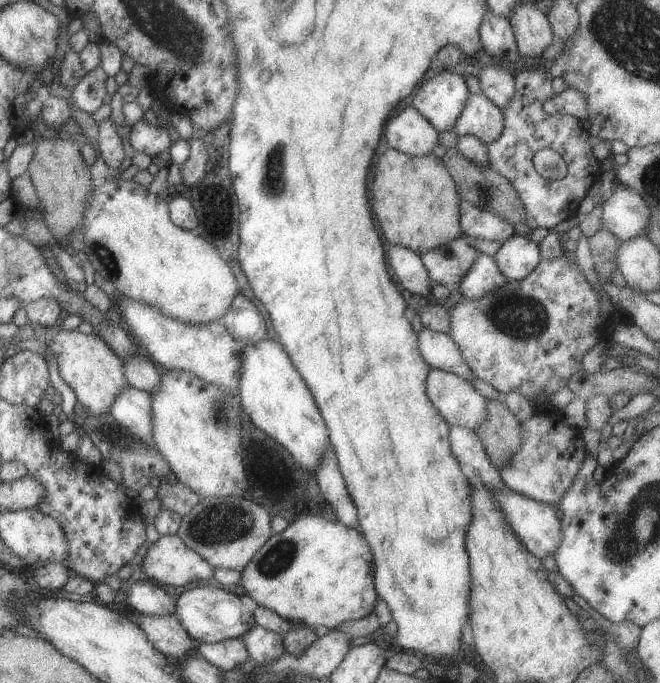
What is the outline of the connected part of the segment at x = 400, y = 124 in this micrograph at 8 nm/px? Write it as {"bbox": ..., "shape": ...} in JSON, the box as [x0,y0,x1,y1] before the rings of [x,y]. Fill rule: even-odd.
{"bbox":[383,106,439,156],"shape":[[[405,106],[391,116],[383,126],[383,136],[391,148],[409,156],[432,154],[439,145],[438,130],[413,106]]]}

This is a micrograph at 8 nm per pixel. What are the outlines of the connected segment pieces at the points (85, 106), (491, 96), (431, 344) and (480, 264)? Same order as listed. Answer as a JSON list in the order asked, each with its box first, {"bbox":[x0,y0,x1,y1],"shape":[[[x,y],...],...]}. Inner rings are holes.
[{"bbox":[66,66,107,115],"shape":[[[101,66],[86,72],[85,76],[69,90],[71,94],[66,101],[70,108],[89,115],[95,112],[103,104],[107,77]]]},{"bbox":[476,65,515,110],"shape":[[[500,65],[483,66],[476,77],[483,96],[503,110],[515,92],[515,82],[511,74]]]},{"bbox":[416,327,475,382],"shape":[[[425,327],[416,334],[419,352],[431,369],[453,373],[467,382],[475,378],[475,374],[465,364],[458,346],[448,334],[431,332]]]},{"bbox":[456,253,507,300],"shape":[[[479,253],[475,258],[475,264],[469,266],[456,286],[467,300],[477,300],[483,294],[491,294],[495,288],[501,288],[507,284],[507,278],[499,272],[494,257],[485,253]]]}]

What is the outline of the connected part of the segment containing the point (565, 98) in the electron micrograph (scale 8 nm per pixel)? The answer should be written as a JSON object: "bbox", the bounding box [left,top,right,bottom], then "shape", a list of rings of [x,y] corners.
{"bbox":[542,88,589,123],"shape":[[[568,88],[563,90],[563,92],[559,92],[559,94],[555,93],[555,96],[551,96],[551,98],[543,102],[542,108],[549,115],[559,112],[565,117],[575,116],[581,123],[584,120],[589,120],[587,118],[587,114],[589,114],[587,112],[587,100],[575,88]]]}

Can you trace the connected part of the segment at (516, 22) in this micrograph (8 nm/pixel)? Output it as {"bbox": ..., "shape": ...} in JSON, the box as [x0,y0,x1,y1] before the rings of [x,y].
{"bbox":[508,2,557,58],"shape":[[[517,2],[508,21],[520,56],[541,58],[543,51],[557,41],[546,14],[535,10],[529,4]]]}

